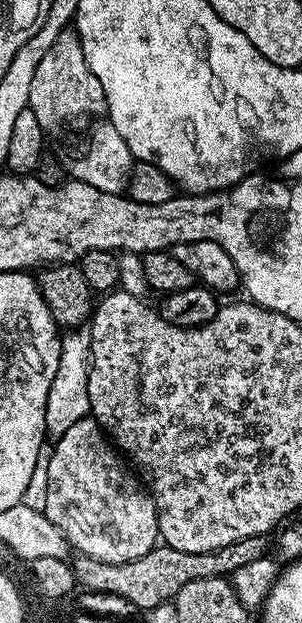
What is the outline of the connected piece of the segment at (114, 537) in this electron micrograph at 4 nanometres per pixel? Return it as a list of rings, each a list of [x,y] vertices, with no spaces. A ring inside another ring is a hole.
[[[88,416],[77,420],[77,424],[69,428],[69,432],[54,439],[50,452],[49,492],[45,496],[43,513],[67,537],[68,543],[74,549],[76,546],[80,555],[104,561],[105,564],[119,565],[125,564],[126,561],[138,560],[156,547],[160,536],[155,501],[94,418]]]

